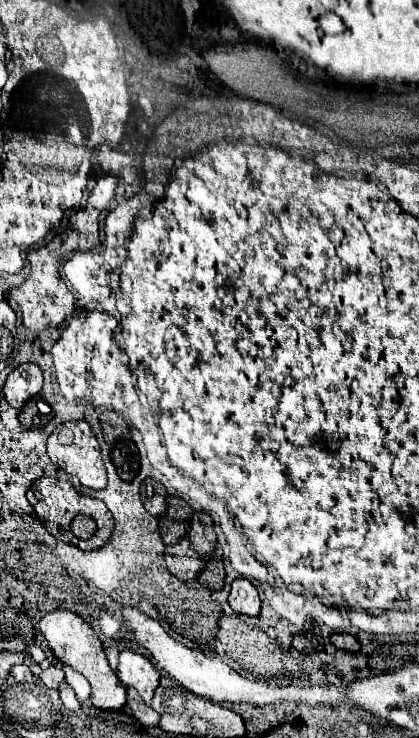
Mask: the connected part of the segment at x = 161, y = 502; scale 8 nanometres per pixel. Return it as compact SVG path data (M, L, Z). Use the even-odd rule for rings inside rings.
M147 480L143 482L140 488L141 500L143 500L143 506L153 514L153 516L161 516L165 512L165 498L167 498L167 490L155 482L155 480ZM151 484L153 486L153 496L147 496L147 490L145 486Z

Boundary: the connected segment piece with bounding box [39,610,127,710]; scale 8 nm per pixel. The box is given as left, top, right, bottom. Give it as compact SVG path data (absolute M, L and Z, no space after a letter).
M55 610L55 612L45 614L41 618L39 626L41 626L41 632L43 632L45 640L49 642L49 648L53 650L53 654L63 664L69 664L71 668L75 668L77 672L81 672L89 680L93 706L97 706L101 710L119 710L119 708L123 708L123 704L127 700L125 686L119 682L119 678L109 668L103 646L97 638L97 634L93 632L93 628L79 614L69 612L69 610Z

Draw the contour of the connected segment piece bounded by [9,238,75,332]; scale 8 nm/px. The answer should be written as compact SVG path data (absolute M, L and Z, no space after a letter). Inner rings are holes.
M55 238L53 242L33 250L27 258L31 262L31 274L29 278L13 288L11 298L17 300L17 304L21 306L21 312L23 312L23 324L31 330L31 332L41 332L41 330L47 330L47 328L55 328L59 326L67 316L71 316L75 312L75 298L73 294L67 290L67 286L63 284L61 280L61 274L59 274L59 266L61 266L61 260L65 256L65 250L63 250L63 242L61 238Z

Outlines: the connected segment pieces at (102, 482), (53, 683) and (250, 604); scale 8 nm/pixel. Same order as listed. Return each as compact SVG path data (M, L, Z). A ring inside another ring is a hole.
M65 422L47 440L47 456L55 466L65 470L71 476L77 476L79 482L93 490L103 490L107 486L107 474L101 460L101 450L91 426L87 422Z
M49 666L47 670L43 670L41 680L45 682L47 688L53 688L53 690L59 690L59 686L61 686L63 682L67 682L61 666Z
M239 578L231 584L231 594L229 594L229 606L239 612L239 614L247 614L247 616L257 616L259 608L261 608L261 600L257 594L257 588L245 580Z

